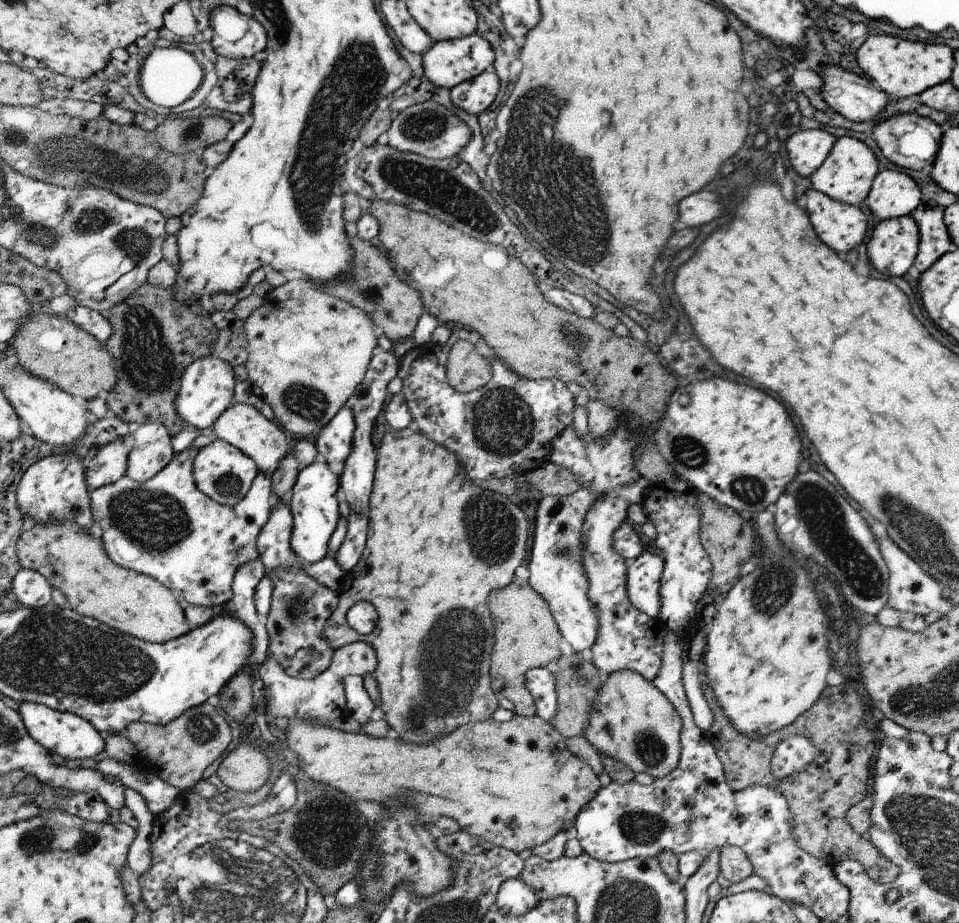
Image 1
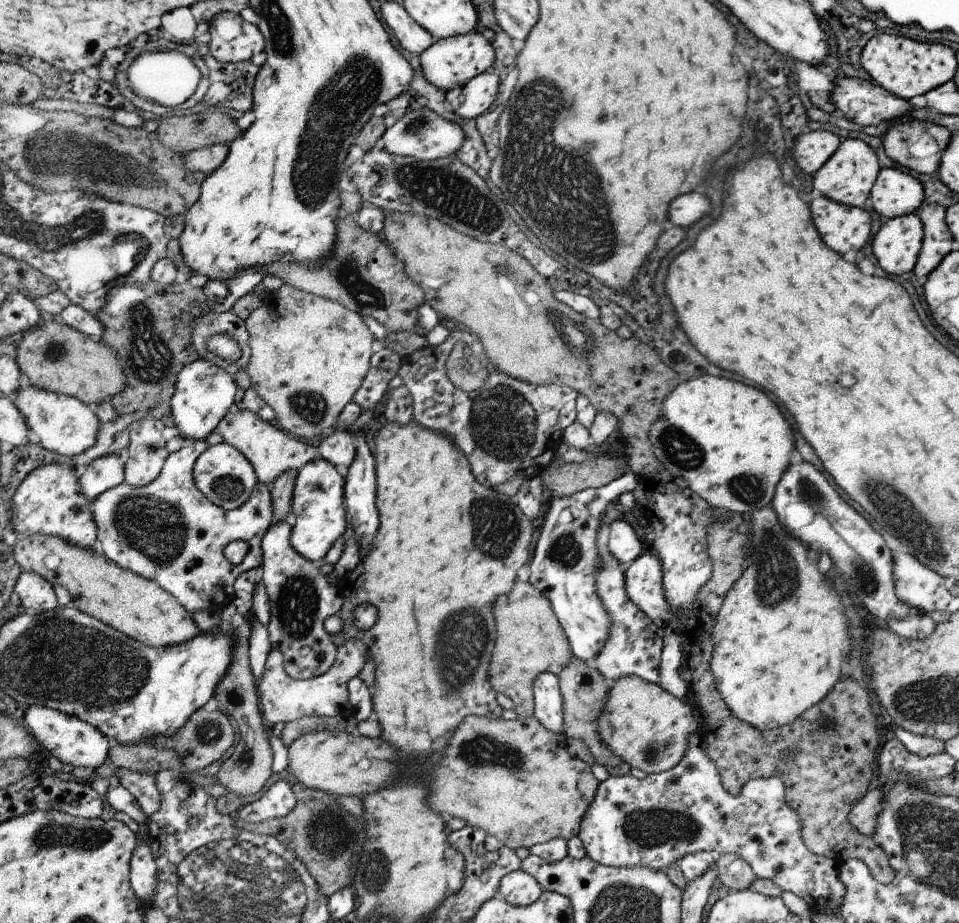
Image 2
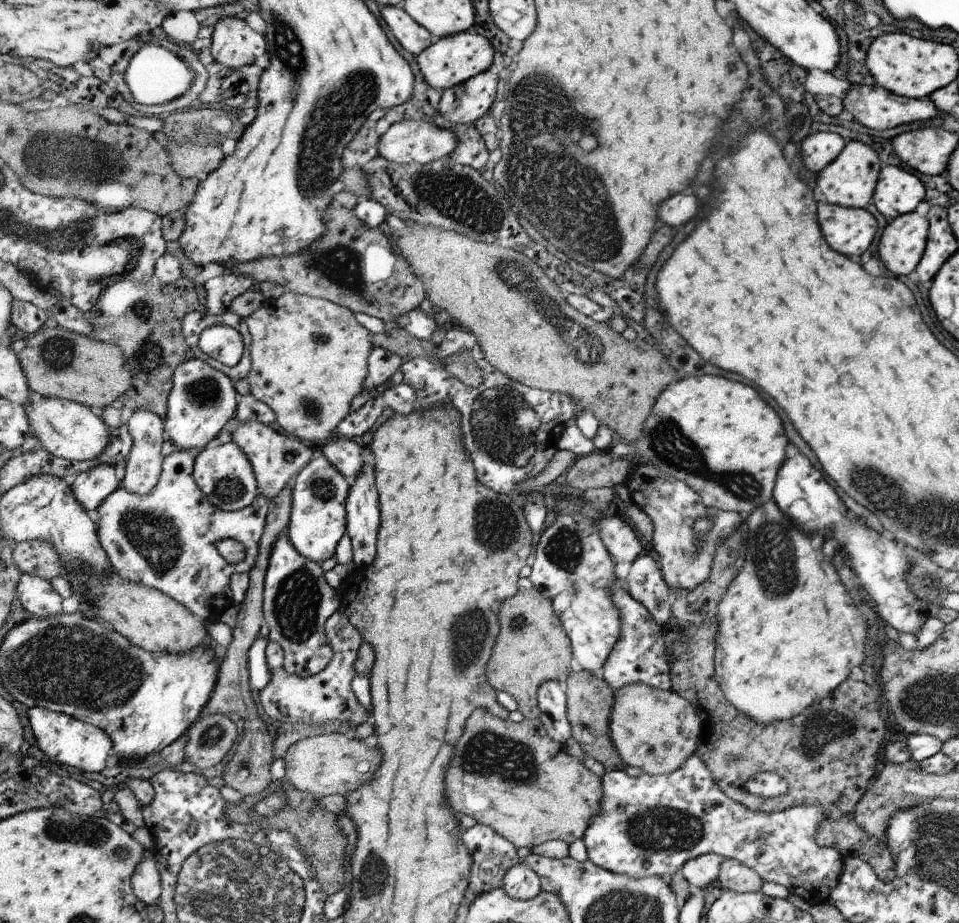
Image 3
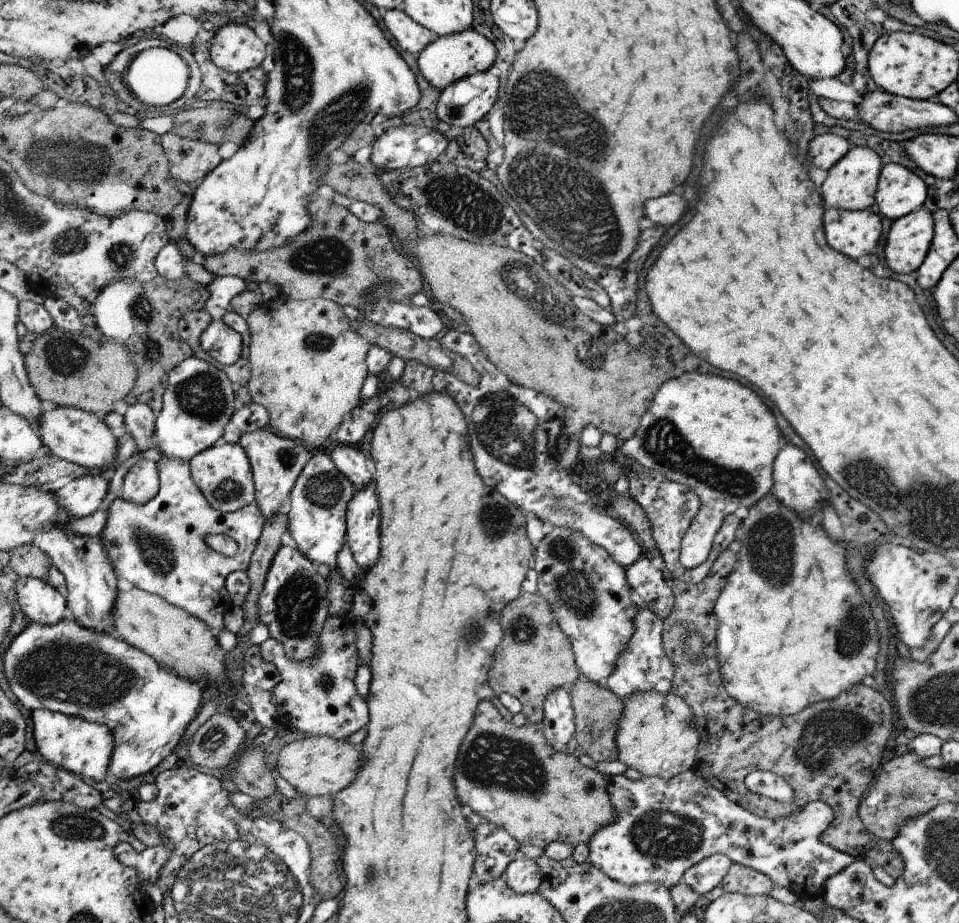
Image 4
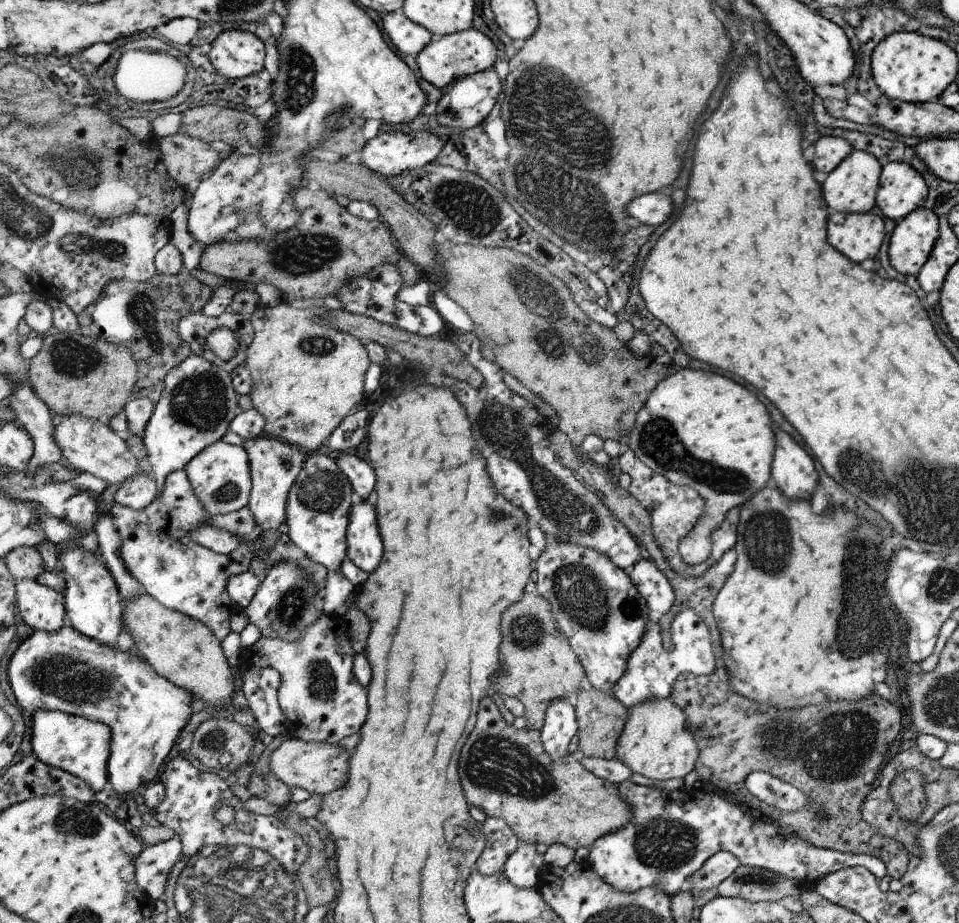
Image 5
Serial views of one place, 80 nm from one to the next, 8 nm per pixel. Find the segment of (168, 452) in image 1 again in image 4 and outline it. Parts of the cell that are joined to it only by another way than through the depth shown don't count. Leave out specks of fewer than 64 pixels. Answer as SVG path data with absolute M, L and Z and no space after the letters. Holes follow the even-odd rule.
M138 402L129 405L124 420L126 433L130 434L138 444L137 452L144 452L156 446L154 442L156 412L152 411L148 404ZM138 460L124 478L119 497L132 504L146 504L156 497L158 492L158 468L148 464L148 460Z

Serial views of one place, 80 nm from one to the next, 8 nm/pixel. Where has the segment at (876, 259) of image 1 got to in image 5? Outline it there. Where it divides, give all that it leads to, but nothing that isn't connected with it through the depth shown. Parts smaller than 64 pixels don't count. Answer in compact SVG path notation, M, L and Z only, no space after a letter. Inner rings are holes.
M921 207L896 222L889 240L889 264L900 274L914 275L926 265L939 239L939 216Z

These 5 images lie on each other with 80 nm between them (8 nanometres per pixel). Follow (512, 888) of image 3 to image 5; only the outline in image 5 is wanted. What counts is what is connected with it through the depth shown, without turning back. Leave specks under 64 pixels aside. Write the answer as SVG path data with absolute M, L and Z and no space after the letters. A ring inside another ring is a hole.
M521 843L503 867L507 880L520 889L538 888L545 864L532 844Z

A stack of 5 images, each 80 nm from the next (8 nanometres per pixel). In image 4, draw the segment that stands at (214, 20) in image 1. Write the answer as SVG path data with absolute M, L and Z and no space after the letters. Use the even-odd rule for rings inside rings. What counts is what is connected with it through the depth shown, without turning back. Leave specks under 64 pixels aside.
M232 22L222 26L211 44L212 63L224 72L238 74L260 68L266 57L264 42L244 23Z

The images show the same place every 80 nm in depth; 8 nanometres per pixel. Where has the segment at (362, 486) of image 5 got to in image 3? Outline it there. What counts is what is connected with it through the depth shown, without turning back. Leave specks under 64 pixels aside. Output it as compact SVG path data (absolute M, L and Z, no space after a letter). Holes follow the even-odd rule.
M335 436L326 444L321 445L318 452L338 467L350 483L356 482L356 476L360 468L364 466L364 458L362 458L361 447L358 446L357 440Z

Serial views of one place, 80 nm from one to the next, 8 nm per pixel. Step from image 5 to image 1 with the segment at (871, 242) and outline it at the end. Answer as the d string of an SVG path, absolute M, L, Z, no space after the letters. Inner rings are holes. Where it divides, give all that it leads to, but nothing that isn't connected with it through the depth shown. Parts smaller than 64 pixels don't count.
M812 187L805 192L812 226L816 226L816 234L824 238L826 246L832 246L836 252L848 252L864 243L868 220L860 207L838 202Z

